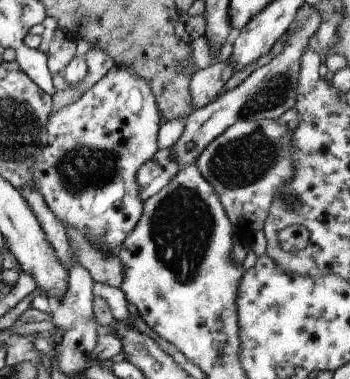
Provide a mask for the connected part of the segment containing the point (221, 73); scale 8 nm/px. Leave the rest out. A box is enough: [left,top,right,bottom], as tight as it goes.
[188,60,233,112]

